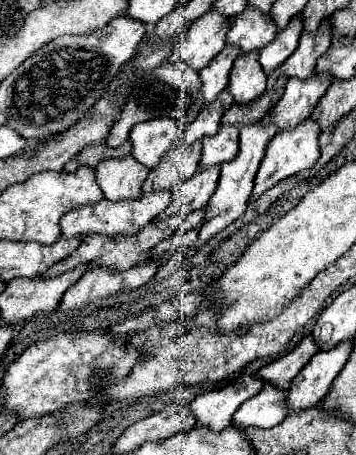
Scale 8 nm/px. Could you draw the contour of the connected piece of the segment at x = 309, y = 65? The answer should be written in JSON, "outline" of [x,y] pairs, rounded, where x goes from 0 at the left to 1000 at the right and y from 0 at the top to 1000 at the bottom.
{"outline":[[[907,48],[907,57],[885,66],[885,75],[846,75],[840,101],[817,119],[817,127],[806,127],[772,158],[756,163],[756,189],[767,189],[784,167],[806,171],[829,167],[846,176],[868,171],[885,158],[890,127],[913,119],[924,101],[930,101],[930,57],[919,57],[919,48]]]}

